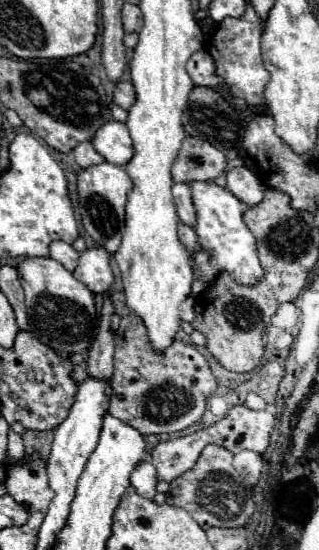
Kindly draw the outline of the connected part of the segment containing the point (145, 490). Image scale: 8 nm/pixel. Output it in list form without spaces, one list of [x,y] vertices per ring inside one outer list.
[[[141,462],[133,474],[131,474],[131,486],[143,496],[143,498],[155,498],[157,490],[157,470],[151,462]]]

